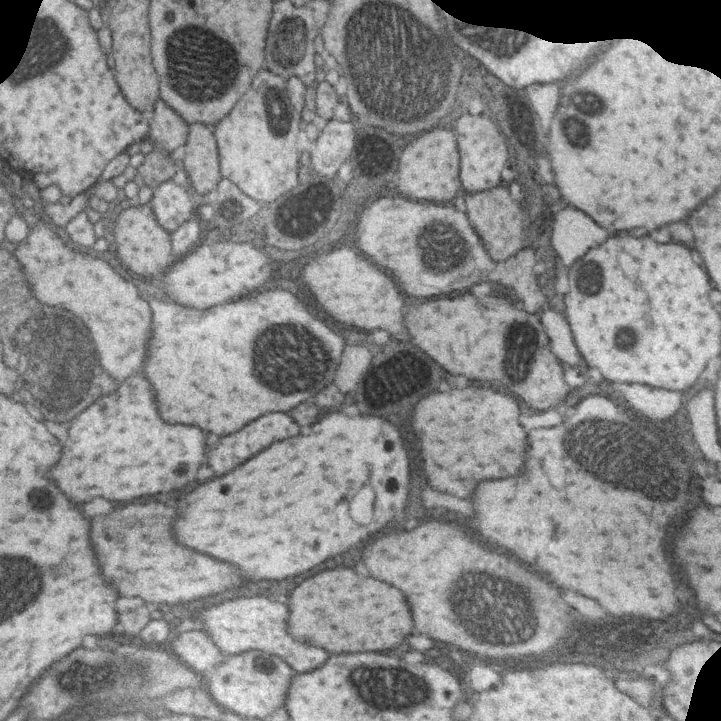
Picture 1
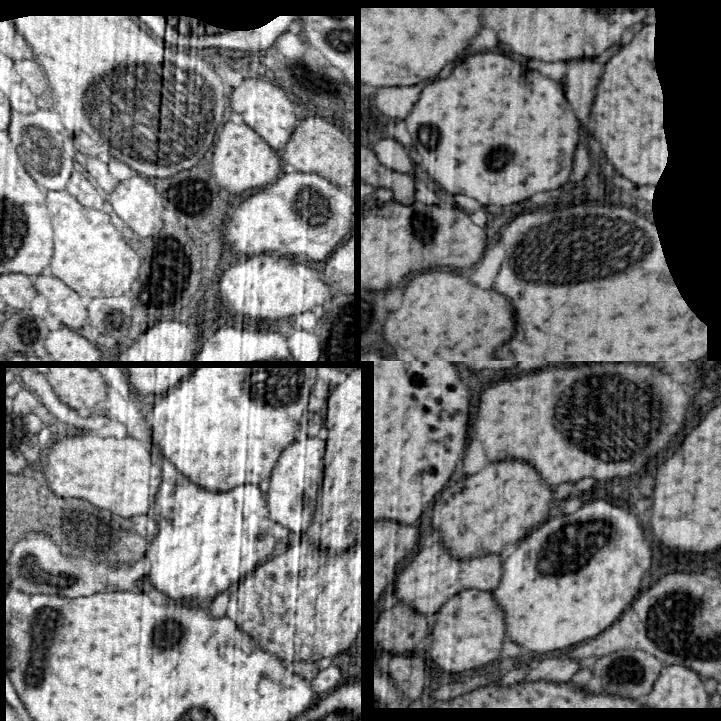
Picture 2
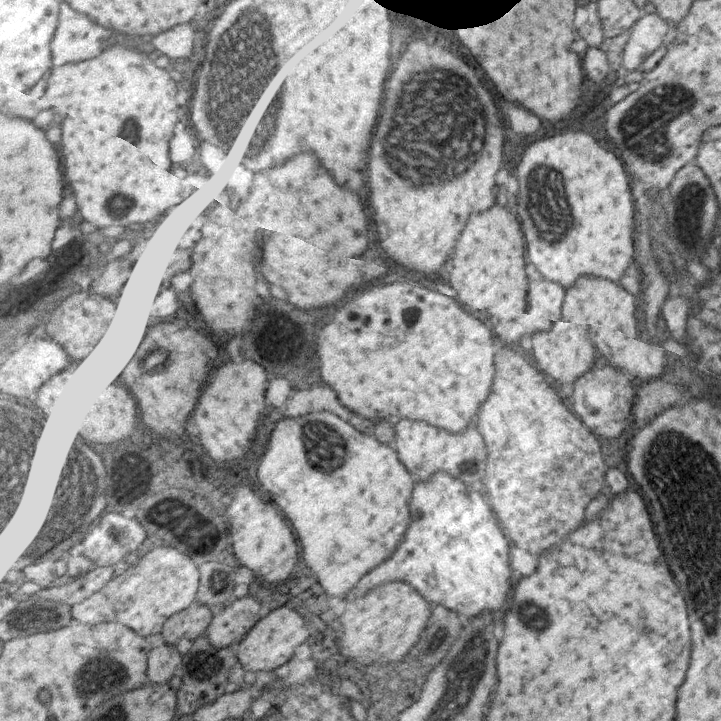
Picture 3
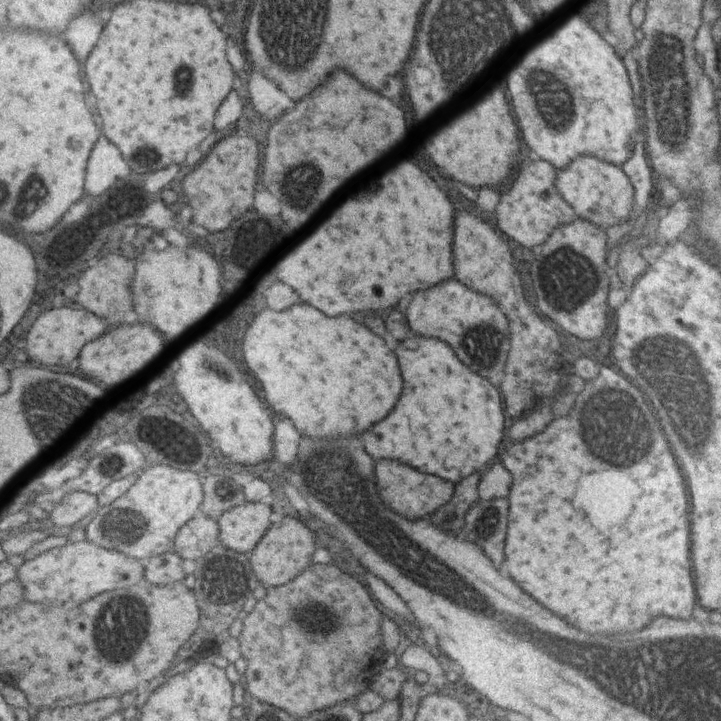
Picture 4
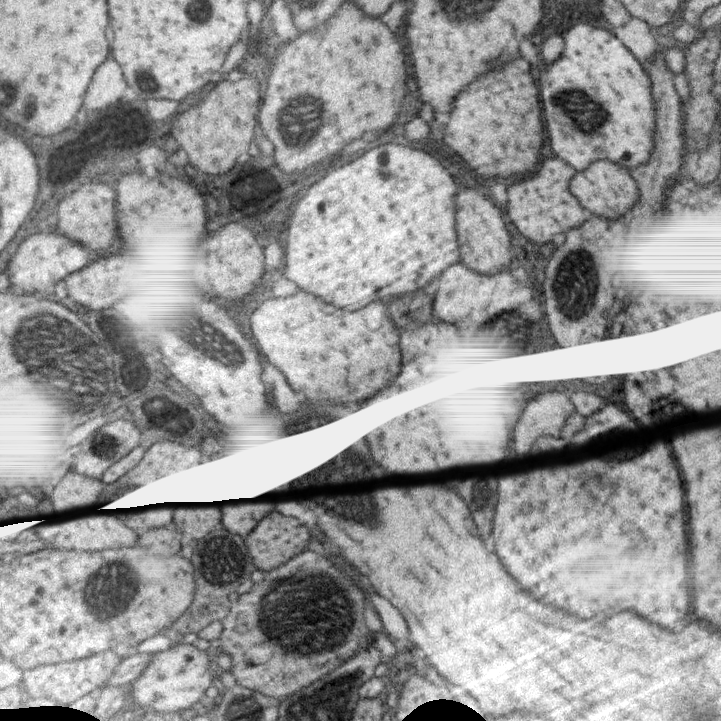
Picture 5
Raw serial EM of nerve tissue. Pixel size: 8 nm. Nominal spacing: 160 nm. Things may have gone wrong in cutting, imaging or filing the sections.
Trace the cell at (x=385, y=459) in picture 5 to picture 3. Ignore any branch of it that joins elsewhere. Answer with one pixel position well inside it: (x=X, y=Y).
(x=457, y=556)

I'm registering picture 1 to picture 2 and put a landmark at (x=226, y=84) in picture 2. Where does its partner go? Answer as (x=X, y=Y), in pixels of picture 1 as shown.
(x=472, y=105)

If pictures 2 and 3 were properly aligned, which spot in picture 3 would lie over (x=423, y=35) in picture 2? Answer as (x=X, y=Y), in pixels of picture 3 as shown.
(x=14, y=196)

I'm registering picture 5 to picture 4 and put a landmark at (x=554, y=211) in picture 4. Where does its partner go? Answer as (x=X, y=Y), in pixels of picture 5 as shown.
(x=575, y=227)

